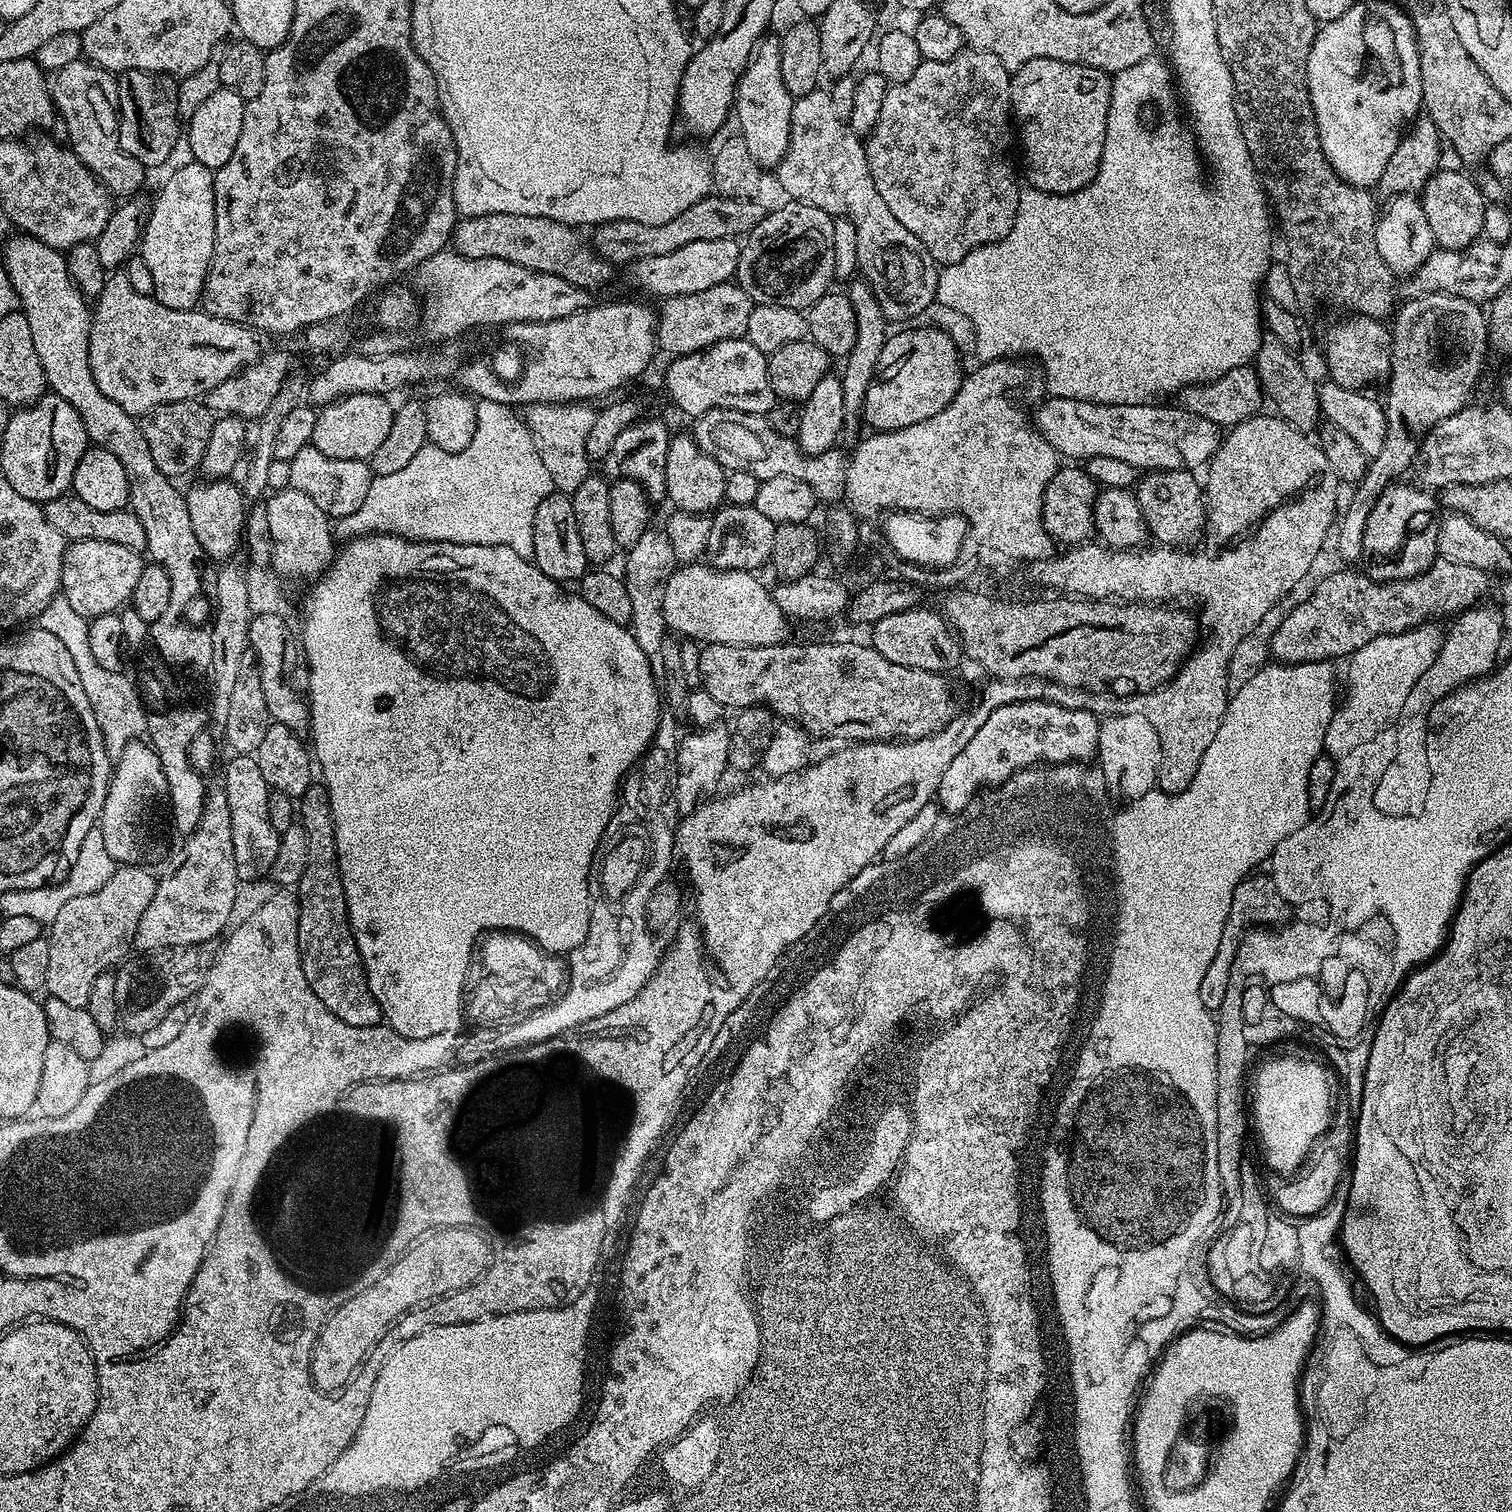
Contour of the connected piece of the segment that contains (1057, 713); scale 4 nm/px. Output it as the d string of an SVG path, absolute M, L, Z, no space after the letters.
M1022 699L1014 704L1006 704L998 707L983 723L978 734L967 743L962 750L959 759L966 762L972 760L972 768L963 764L959 759L950 762L942 774L942 782L938 793L938 804L945 813L955 814L964 811L981 790L991 789L996 786L996 764L1023 764L1024 760L1032 760L1032 756L1052 756L1052 765L1066 762L1068 756L1080 757L1084 752L1084 758L1093 748L1068 748L1068 744L1088 744L1088 740L1080 740L1080 736L1092 736L1092 744L1099 742L1100 724L1092 724L1093 713L1084 708L1067 708L1057 702L1044 699Z

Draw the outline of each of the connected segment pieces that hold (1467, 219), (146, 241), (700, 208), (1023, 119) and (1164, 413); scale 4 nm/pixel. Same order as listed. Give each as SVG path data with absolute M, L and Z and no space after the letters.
M1441 167L1424 183L1422 203L1426 222L1430 222L1430 234L1434 234L1439 247L1462 250L1484 236L1486 197L1481 185L1475 184L1466 173Z
M191 166L176 168L164 184L164 192L156 196L156 209L146 216L146 231L141 235L138 255L150 266L154 277L155 297L158 302L170 306L170 310L192 310L201 303L204 283L212 265L214 240L212 239L212 185L213 169Z
M709 194L703 196L698 202L694 202L694 206L686 206L682 214L670 218L670 222L665 224L607 220L605 224L595 225L591 229L590 243L595 255L605 261L608 259L633 262L652 258L655 255L671 254L690 242L710 242L743 237L751 232L752 227L759 220L763 220L765 215L765 209L760 209L752 200L731 200L719 194Z
M1047 56L1046 58L1034 58L1030 62L1026 62L1020 68L1015 69L1011 73L1012 78L1012 111L1014 113L1014 124L1018 129L1018 144L1024 147L1024 164L1022 160L1022 168L1028 171L1028 180L1033 189L1037 192L1047 192L1053 196L1065 196L1066 194L1070 194L1071 192L1082 192L1087 184L1092 182L1092 179L1096 177L1096 171L1098 170L1098 166L1100 165L1100 159L1102 158L1102 146L1108 143L1108 111L1110 110L1110 98L1112 97L1112 92L1114 89L1113 81L1110 79L1109 73L1103 72L1100 68L1091 68L1090 66L1086 66L1085 64L1071 64L1070 62L1062 62L1061 60L1055 60L1054 58L1050 58Z
M1058 394L1036 408L1034 427L1061 457L1085 462L1096 455L1125 460L1141 470L1183 472L1203 469L1218 450L1221 425L1195 416L1183 406L1167 408L1164 402L1097 402L1062 398Z

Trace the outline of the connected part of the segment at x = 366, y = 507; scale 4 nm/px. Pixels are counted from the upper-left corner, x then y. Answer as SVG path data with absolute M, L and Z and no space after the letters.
M476 400L476 429L470 446L457 452L447 452L426 446L414 454L414 459L403 470L385 476L373 476L366 499L354 514L335 521L334 532L341 541L357 536L383 534L401 536L404 540L434 540L437 544L477 544L478 546L506 546L523 560L534 554L534 510L542 498L553 492L550 470L542 466L540 452L532 437L532 429L515 416L506 404Z

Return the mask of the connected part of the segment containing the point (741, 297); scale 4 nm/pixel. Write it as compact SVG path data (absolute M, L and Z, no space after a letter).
M735 282L710 286L708 290L702 290L701 293L694 293L692 296L670 297L661 304L656 321L656 343L661 349L665 348L666 351L672 352L673 357L689 356L695 352L701 352L704 348L714 346L718 342L747 337L750 310L754 307L746 290L742 290Z

